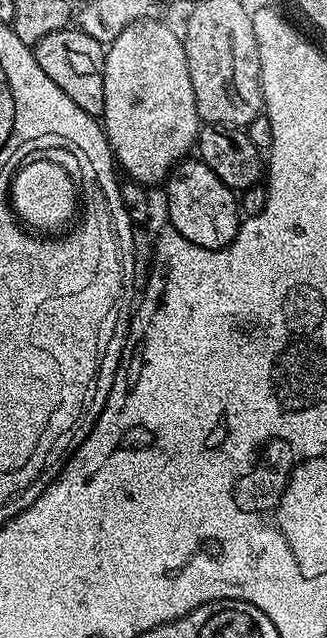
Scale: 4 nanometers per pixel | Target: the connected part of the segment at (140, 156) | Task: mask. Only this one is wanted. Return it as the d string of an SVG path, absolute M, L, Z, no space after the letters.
M151 19L128 25L109 44L104 58L102 125L117 165L131 181L143 186L161 183L173 166L191 153L202 124L197 114L183 41L177 31L175 33L163 22Z

